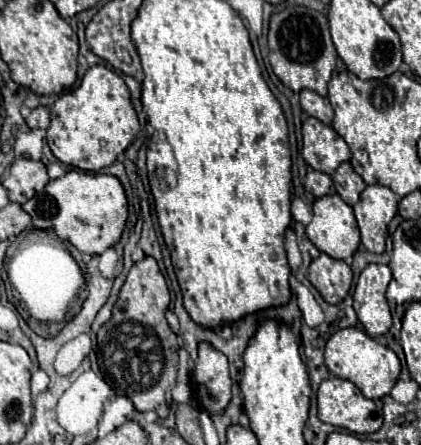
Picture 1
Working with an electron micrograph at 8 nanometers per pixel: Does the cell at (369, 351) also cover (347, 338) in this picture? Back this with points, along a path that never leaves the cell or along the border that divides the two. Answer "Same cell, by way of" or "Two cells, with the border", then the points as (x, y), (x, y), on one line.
Same cell, by way of (363, 353)

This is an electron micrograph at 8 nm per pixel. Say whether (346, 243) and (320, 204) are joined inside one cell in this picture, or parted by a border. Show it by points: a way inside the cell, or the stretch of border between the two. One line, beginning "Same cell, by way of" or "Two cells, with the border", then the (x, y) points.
Same cell, by way of (333, 222)

